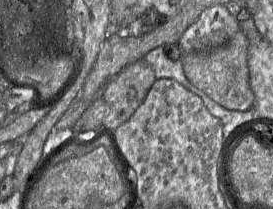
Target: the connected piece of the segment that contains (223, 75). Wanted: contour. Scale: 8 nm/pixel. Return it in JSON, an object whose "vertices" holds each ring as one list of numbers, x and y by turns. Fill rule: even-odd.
{"vertices":[[239,30,225,45,204,52,183,53,181,62,187,79,207,96,229,110,246,111,253,107,254,95,248,73,249,40]]}

